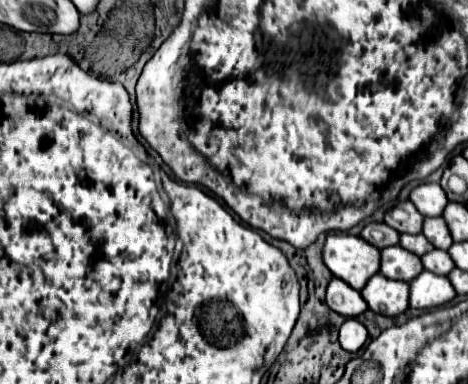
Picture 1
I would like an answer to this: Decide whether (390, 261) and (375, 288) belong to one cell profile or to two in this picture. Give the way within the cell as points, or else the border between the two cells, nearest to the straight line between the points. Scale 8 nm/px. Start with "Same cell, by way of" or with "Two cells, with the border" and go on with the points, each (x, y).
Two cells, with the border (379, 273), (385, 276), (385, 278), (390, 278), (391, 280), (402, 280), (403, 282), (409, 283)

